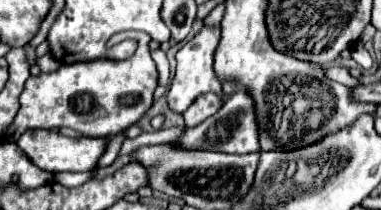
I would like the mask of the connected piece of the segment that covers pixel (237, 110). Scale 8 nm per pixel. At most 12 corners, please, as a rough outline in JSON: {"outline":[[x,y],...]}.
{"outline":[[234,91],[172,145],[254,153],[254,103]]}

